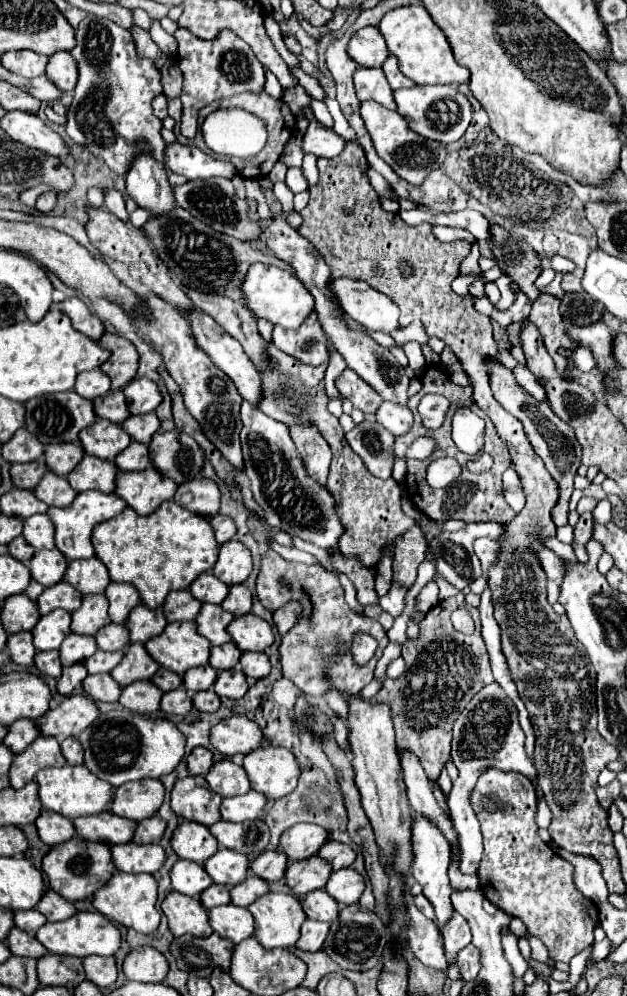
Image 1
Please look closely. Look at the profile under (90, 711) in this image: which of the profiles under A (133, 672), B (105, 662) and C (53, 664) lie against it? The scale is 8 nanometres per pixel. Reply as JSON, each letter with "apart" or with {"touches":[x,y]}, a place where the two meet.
{"A":"apart","B":"apart","C":"apart"}

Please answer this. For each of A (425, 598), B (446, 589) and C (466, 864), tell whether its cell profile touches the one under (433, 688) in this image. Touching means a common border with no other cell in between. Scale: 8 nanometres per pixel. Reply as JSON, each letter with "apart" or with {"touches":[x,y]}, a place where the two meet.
{"A":{"touches":[430,608]},"B":{"touches":[450,597]},"C":{"touches":[460,714]}}

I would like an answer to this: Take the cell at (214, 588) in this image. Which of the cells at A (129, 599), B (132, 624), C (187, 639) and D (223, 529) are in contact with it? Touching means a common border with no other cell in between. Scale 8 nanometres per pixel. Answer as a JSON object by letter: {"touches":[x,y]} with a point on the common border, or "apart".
{"A":"apart","B":"apart","C":"apart","D":"apart"}

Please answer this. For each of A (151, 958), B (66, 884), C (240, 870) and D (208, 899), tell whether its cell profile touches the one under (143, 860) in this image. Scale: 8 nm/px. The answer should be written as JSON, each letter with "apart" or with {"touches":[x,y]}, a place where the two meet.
{"A":"apart","B":{"touches":[112,859]},"C":"apart","D":"apart"}

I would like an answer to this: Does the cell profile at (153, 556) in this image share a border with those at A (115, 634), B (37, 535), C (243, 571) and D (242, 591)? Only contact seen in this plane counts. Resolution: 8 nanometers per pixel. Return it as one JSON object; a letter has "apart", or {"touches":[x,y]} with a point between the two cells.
{"A":"apart","B":"apart","C":{"touches":[217,557]},"D":"apart"}

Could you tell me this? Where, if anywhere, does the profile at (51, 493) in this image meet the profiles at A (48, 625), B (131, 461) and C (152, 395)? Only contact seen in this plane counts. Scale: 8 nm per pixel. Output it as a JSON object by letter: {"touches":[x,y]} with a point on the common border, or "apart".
{"A":"apart","B":"apart","C":"apart"}

